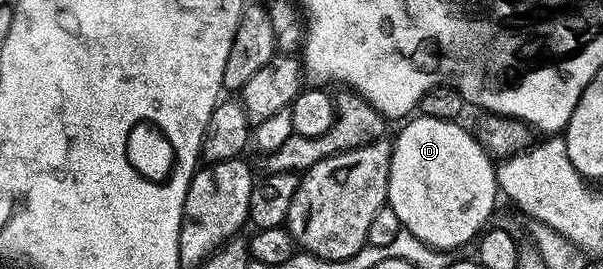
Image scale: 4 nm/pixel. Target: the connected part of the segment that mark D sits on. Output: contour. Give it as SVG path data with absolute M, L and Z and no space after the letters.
M421 115L415 116L413 119L407 120L406 125L402 129L402 134L398 138L393 138L392 144L394 154L392 155L392 175L388 183L388 209L394 212L396 220L402 224L401 228L412 234L418 241L423 241L430 249L435 251L447 251L446 249L462 249L465 245L473 246L478 238L482 236L484 230L491 224L490 216L494 213L494 208L498 205L498 197L500 198L500 190L498 188L498 170L496 168L495 158L487 153L473 132L470 133L458 121L441 121L440 119L432 119Z

